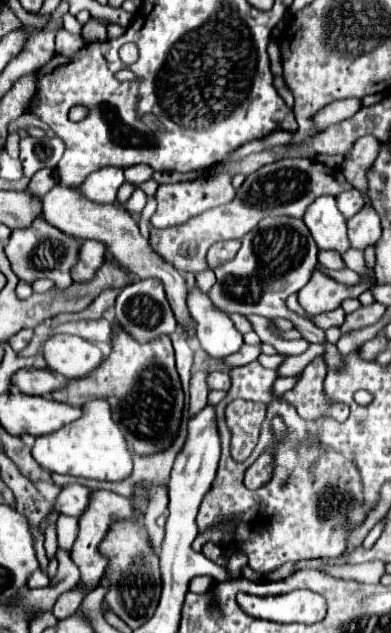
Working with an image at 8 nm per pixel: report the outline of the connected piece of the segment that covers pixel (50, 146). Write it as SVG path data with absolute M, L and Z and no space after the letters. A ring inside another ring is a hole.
M22 137L20 139L20 161L24 175L32 175L40 169L54 169L64 153L64 143L58 137Z

